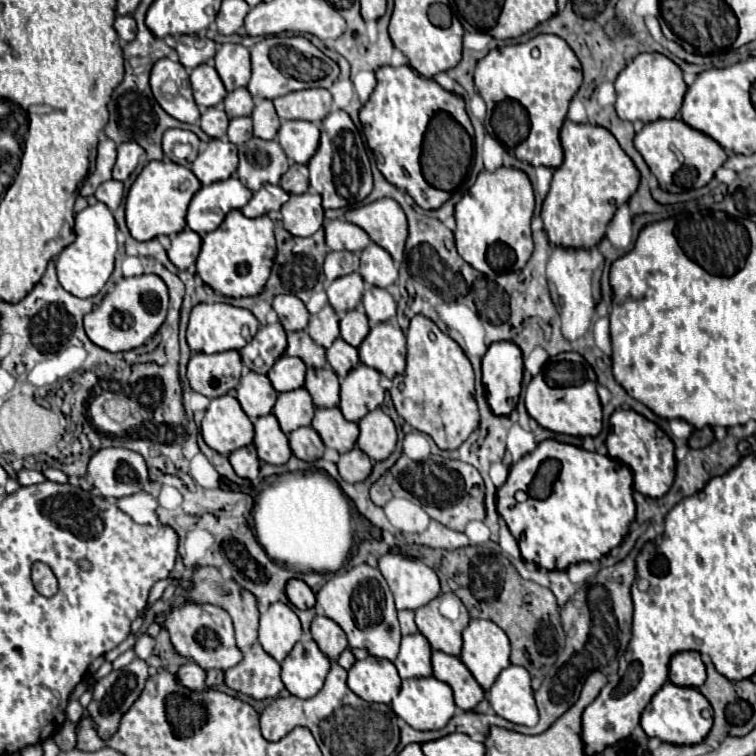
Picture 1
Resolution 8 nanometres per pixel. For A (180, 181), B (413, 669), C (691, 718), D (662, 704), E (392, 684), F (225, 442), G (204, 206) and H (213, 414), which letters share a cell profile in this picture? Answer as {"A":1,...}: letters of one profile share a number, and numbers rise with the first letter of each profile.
{"A":1,"B":2,"C":3,"D":3,"E":4,"F":5,"G":6,"H":5}

